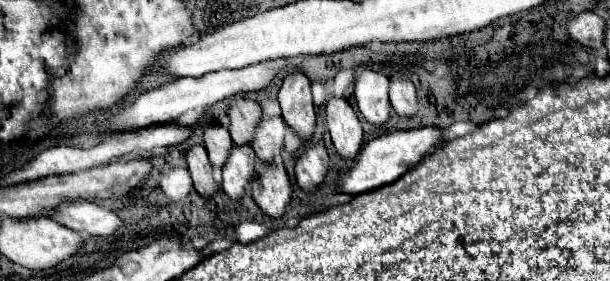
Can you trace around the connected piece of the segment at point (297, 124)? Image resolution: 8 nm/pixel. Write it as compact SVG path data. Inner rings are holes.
M304 74L286 76L278 92L278 102L284 122L300 136L300 140L310 140L316 128L310 80Z

